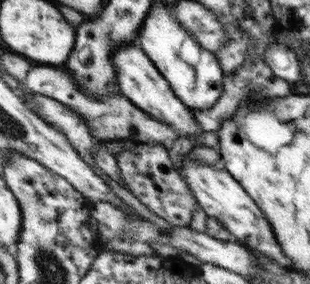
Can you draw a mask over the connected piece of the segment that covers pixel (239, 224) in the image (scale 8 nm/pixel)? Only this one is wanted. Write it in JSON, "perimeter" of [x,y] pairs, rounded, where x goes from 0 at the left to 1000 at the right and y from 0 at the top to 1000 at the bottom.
{"perimeter":[[[606,542],[590,549],[587,574],[587,609],[600,623],[639,722],[655,732],[674,768],[687,764],[700,782],[726,792],[726,806],[752,831],[755,852],[777,866],[797,866],[797,873],[826,877],[832,891],[894,919],[900,937],[919,944],[945,937],[939,908],[926,905],[926,894],[900,870],[900,852],[887,842],[884,806],[874,806],[871,778],[848,764],[845,736],[835,736],[832,715],[768,637],[758,637],[732,595],[619,570],[610,563]]]}

